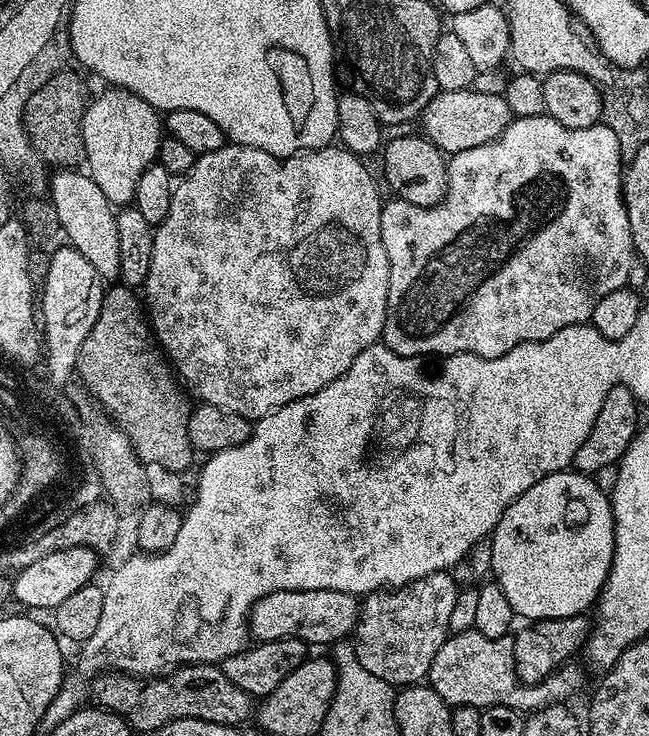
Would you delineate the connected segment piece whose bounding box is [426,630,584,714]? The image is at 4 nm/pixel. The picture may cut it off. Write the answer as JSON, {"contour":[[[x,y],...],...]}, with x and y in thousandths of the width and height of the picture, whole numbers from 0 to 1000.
{"contour":[[[706,859],[692,863],[689,872],[669,889],[669,899],[656,920],[658,928],[686,951],[692,959],[730,959],[749,963],[763,957],[778,957],[794,962],[803,970],[818,970],[844,957],[875,954],[875,950],[900,929],[900,918],[881,905],[864,905],[832,929],[804,929],[795,923],[795,901],[792,899],[794,868],[787,863],[773,867],[749,867],[741,859]]]}

